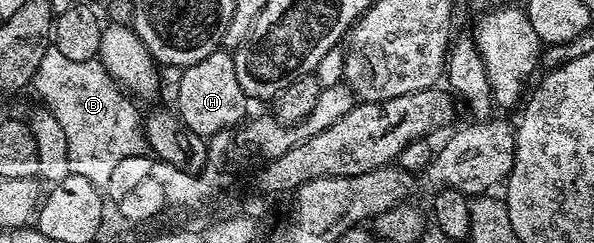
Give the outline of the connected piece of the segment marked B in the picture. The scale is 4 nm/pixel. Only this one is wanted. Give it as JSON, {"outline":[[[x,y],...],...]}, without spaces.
{"outline":[[[52,43],[35,73],[32,89],[46,103],[45,108],[59,120],[68,138],[71,173],[83,176],[96,186],[105,187],[121,160],[128,155],[149,152],[141,114],[138,115],[132,105],[133,100],[114,83],[99,58],[71,60]]]}

